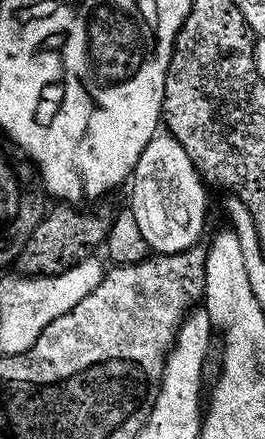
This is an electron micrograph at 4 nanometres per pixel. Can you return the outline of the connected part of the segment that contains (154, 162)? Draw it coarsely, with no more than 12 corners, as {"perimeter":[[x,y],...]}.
{"perimeter":[[169,134],[141,150],[129,207],[148,249],[200,243],[204,181]]}

